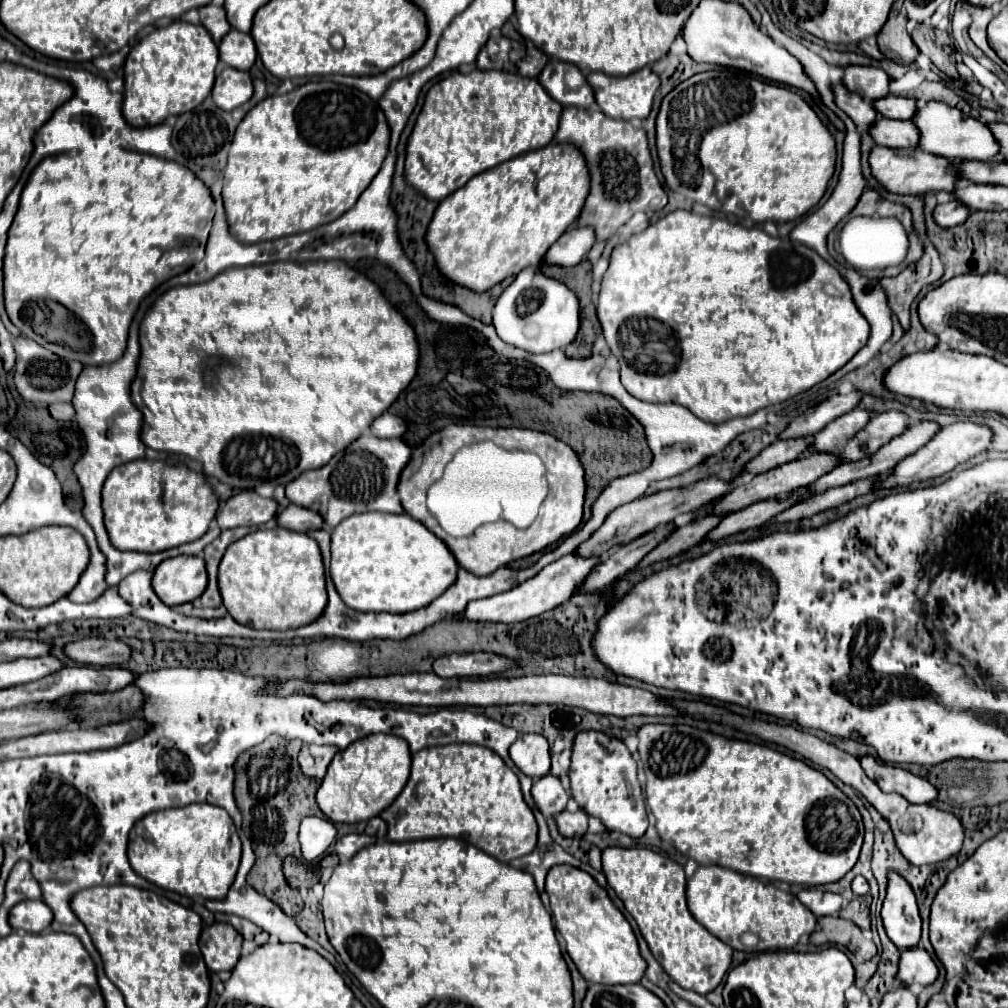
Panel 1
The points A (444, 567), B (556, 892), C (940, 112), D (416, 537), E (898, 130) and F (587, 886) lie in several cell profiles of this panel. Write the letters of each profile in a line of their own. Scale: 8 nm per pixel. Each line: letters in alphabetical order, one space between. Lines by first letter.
A D
B F
C
E

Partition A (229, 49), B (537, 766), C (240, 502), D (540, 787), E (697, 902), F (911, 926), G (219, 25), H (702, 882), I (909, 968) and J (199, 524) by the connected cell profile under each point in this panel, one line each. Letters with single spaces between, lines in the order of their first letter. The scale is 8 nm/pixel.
A
B
C
D
E H
F
G
I
J

